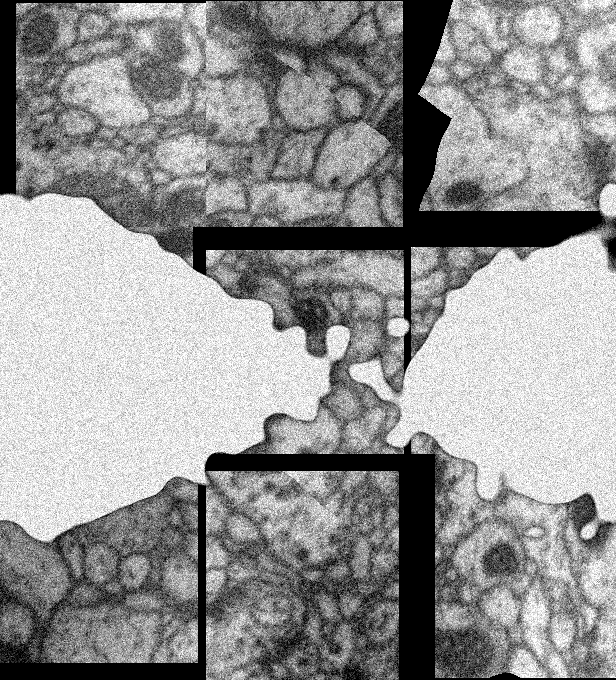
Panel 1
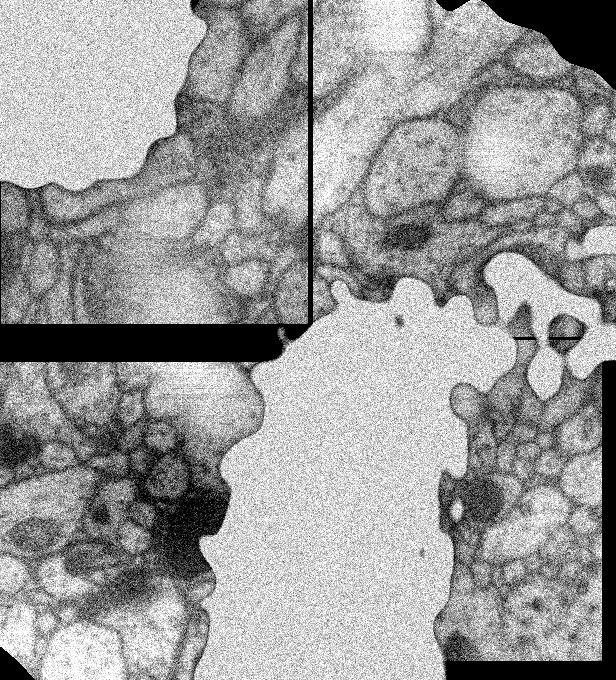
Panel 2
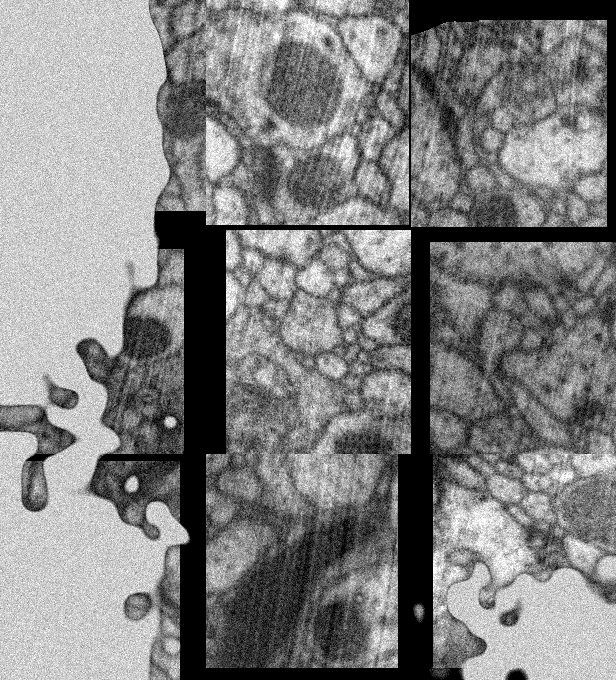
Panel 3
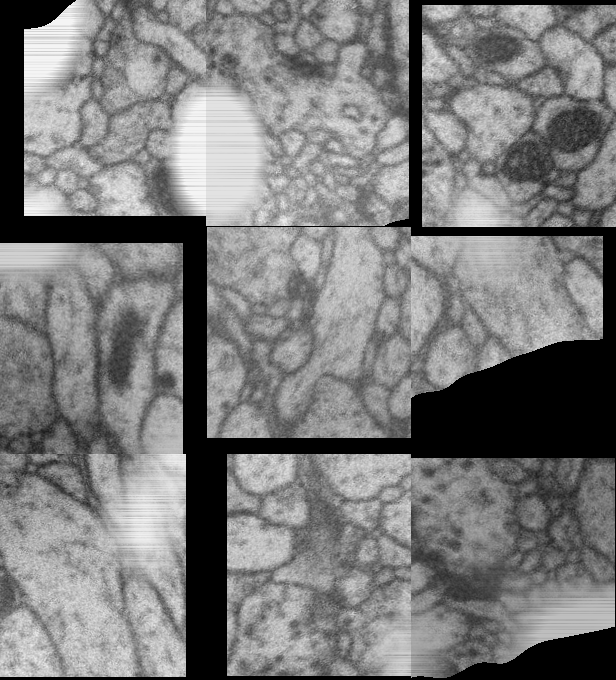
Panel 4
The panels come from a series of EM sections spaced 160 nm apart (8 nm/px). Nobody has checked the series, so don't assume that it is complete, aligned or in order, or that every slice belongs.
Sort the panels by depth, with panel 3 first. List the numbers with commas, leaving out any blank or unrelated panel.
3, 2, 1, 4

